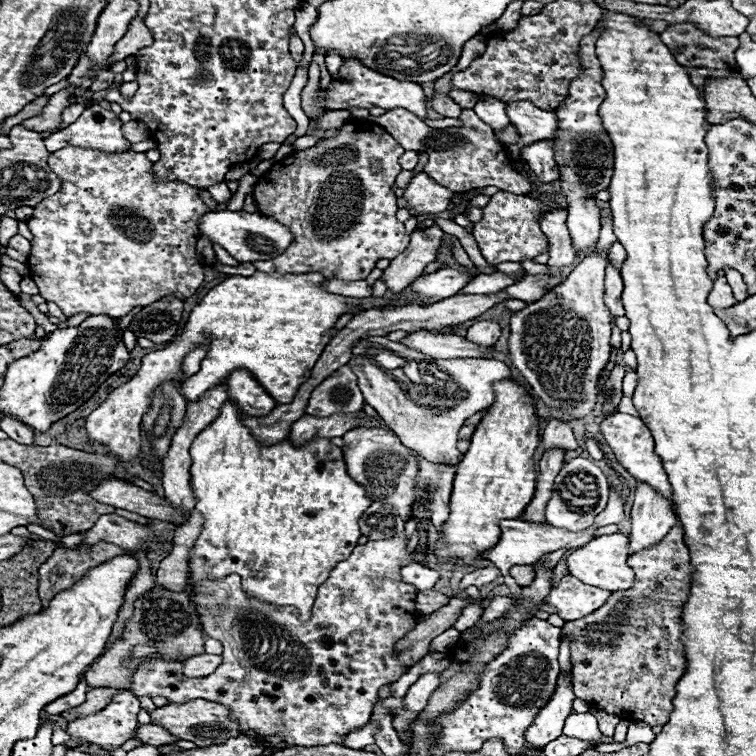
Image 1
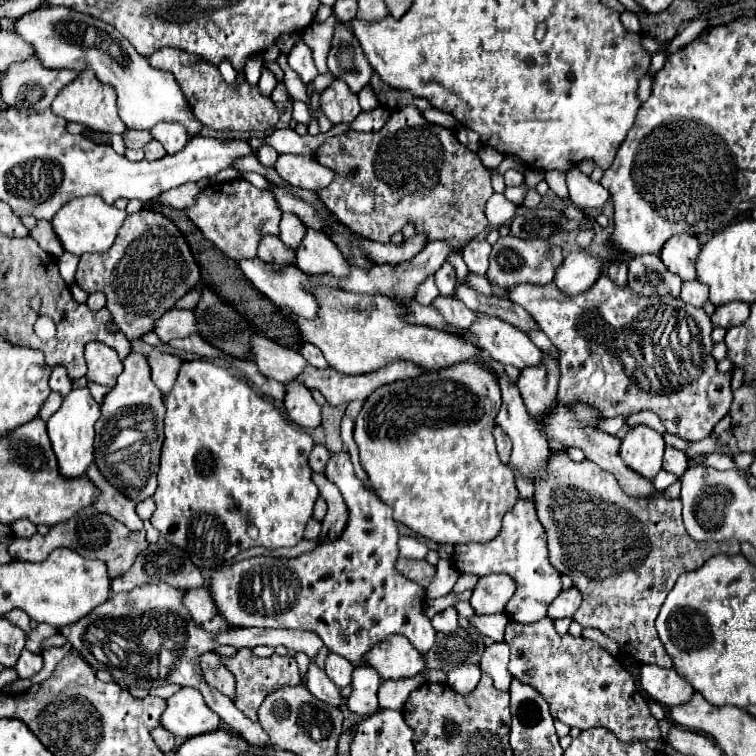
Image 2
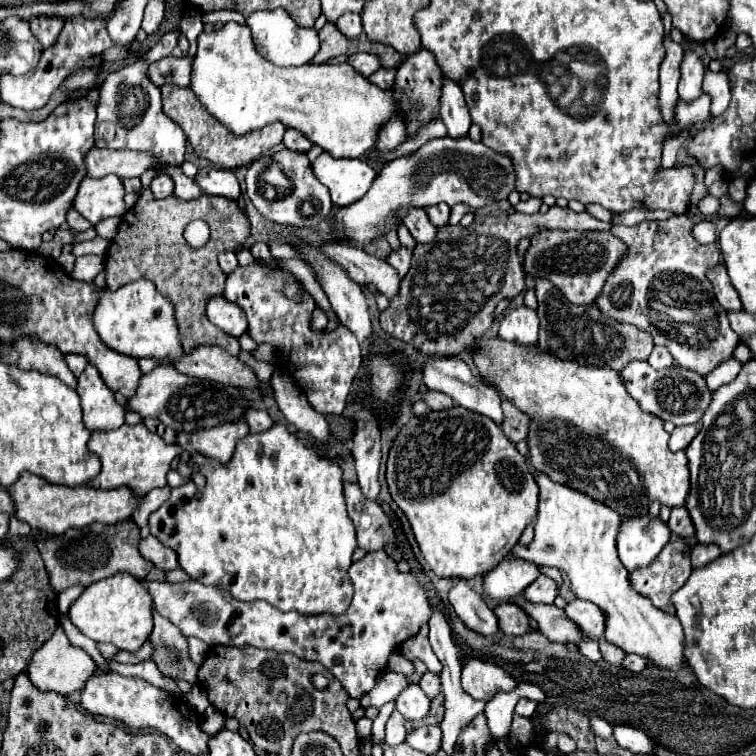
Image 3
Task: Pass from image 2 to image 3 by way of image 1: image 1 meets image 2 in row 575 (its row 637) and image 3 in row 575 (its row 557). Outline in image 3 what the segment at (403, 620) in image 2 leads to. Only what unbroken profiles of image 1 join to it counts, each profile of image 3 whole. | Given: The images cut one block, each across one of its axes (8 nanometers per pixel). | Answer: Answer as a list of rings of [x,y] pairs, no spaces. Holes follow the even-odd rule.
[[[368,552],[362,560],[352,564],[348,574],[354,584],[354,598],[352,598],[348,610],[340,616],[300,616],[298,612],[284,614],[280,610],[272,608],[270,604],[242,602],[242,600],[236,600],[228,590],[222,590],[216,586],[206,586],[196,580],[188,580],[182,584],[144,580],[144,584],[154,600],[154,608],[158,610],[158,614],[168,618],[172,624],[176,624],[186,638],[196,636],[202,642],[206,642],[208,646],[250,644],[256,648],[268,648],[268,650],[276,650],[276,652],[290,652],[290,654],[296,654],[296,656],[310,660],[310,662],[320,662],[344,684],[346,692],[352,698],[362,698],[364,694],[368,694],[374,688],[378,676],[384,672],[388,656],[392,652],[396,652],[404,640],[416,636],[422,624],[430,622],[432,606],[428,602],[424,586],[412,574],[400,572],[396,566],[396,560],[392,560],[384,552]]]

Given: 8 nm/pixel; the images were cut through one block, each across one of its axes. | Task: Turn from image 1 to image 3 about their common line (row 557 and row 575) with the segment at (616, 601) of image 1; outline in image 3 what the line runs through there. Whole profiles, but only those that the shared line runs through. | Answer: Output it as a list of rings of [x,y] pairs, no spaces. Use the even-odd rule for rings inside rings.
[[[674,538],[648,568],[632,572],[630,582],[632,588],[650,598],[656,608],[674,614],[670,598],[688,580],[690,572],[690,542],[684,538]]]

